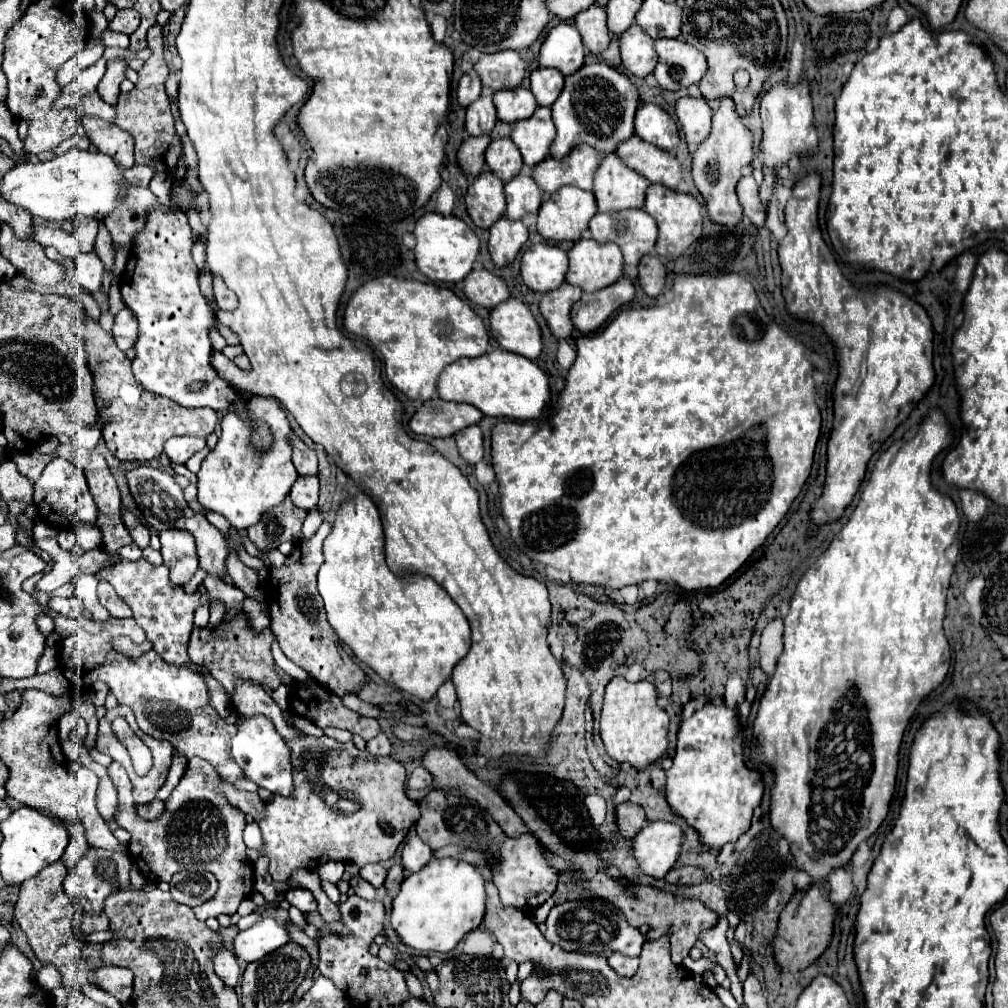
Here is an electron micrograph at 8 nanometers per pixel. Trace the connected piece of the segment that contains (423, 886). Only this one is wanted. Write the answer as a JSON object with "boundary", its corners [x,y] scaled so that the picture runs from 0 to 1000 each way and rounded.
{"boundary":[[[415,828],[403,832],[399,842],[399,860],[407,868],[403,868],[395,888],[389,894],[387,916],[401,938],[415,943],[444,945],[462,926],[472,922],[480,912],[480,870],[472,864],[470,858],[462,854],[427,852],[429,842]]]}

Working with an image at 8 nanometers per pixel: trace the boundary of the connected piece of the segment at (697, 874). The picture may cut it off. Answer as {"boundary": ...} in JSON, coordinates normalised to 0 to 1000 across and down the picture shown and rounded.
{"boundary":[[[669,860],[659,870],[659,874],[665,878],[692,878],[696,872],[698,866],[690,860]]]}

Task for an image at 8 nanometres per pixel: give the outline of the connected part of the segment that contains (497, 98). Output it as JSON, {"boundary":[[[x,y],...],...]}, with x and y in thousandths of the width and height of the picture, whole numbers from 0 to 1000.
{"boundary":[[[520,86],[498,88],[496,92],[488,94],[488,100],[492,104],[494,118],[500,122],[512,122],[516,118],[524,118],[534,106],[528,90]]]}

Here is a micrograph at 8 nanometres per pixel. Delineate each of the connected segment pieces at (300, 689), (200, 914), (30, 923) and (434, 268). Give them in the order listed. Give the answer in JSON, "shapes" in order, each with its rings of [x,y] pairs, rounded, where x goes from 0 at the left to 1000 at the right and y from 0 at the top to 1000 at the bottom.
{"shapes":[[[[306,670],[304,678],[296,680],[294,684],[290,684],[288,688],[288,705],[294,711],[302,711],[306,715],[310,715],[315,721],[335,721],[335,723],[345,723],[349,729],[357,729],[361,735],[371,733],[377,727],[377,719],[373,713],[367,711],[359,711],[347,703],[343,703],[339,699],[339,693],[333,691],[329,686],[321,684],[321,680],[313,680],[313,676],[310,676],[310,670]]],[[[196,751],[188,753],[187,765],[179,773],[177,781],[163,795],[163,807],[153,814],[143,814],[133,807],[131,777],[121,759],[111,757],[107,761],[107,769],[117,785],[113,813],[121,822],[131,828],[127,836],[127,846],[133,858],[137,858],[143,872],[147,876],[151,876],[153,871],[168,876],[171,869],[184,860],[204,862],[216,872],[216,884],[208,894],[192,900],[192,908],[198,914],[204,914],[206,910],[216,910],[220,906],[232,908],[238,894],[248,890],[252,884],[252,864],[248,860],[248,854],[244,850],[244,838],[240,834],[240,824],[244,818],[242,807],[230,801],[216,785],[218,775],[210,759]]],[[[62,854],[52,856],[50,860],[42,862],[40,868],[32,870],[30,874],[24,874],[20,882],[20,890],[14,898],[14,912],[18,914],[20,922],[26,926],[28,936],[38,949],[42,957],[50,955],[58,961],[62,979],[75,979],[75,971],[71,969],[71,959],[75,961],[75,951],[79,949],[77,941],[77,932],[71,924],[71,892],[63,886],[62,874],[65,870],[65,860]]],[[[421,211],[411,225],[413,245],[411,255],[417,271],[425,275],[429,281],[454,281],[458,279],[466,269],[470,259],[474,257],[474,237],[470,229],[454,215],[450,213],[437,213],[437,211]]]]}

